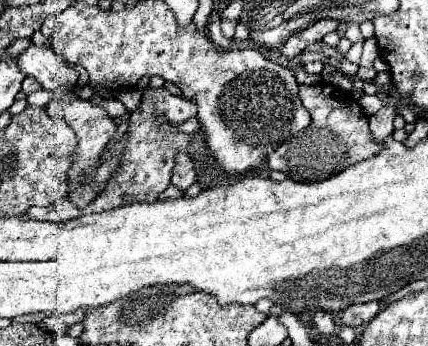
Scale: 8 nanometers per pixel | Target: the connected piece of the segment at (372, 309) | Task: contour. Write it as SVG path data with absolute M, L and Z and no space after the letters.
M367 302L367 304L359 304L359 306L349 306L339 314L339 320L345 326L357 328L357 326L365 326L379 310L381 310L379 302Z

